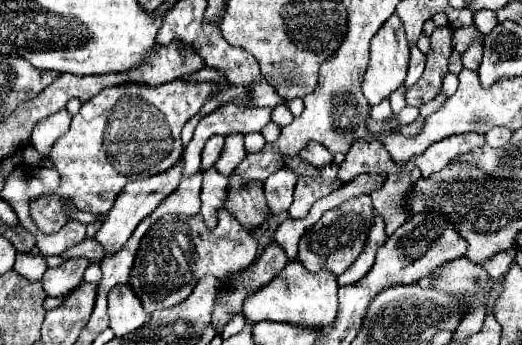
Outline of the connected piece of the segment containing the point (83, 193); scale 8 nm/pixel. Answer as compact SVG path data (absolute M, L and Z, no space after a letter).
M168 82L156 88L140 84L120 84L102 90L98 96L82 104L80 112L72 118L70 130L56 140L50 160L60 172L62 184L58 190L38 196L32 202L32 218L44 234L58 232L66 224L60 210L62 202L70 200L76 208L104 216L118 192L132 174L156 174L174 166L180 152L180 130L216 90L214 84L188 84Z

